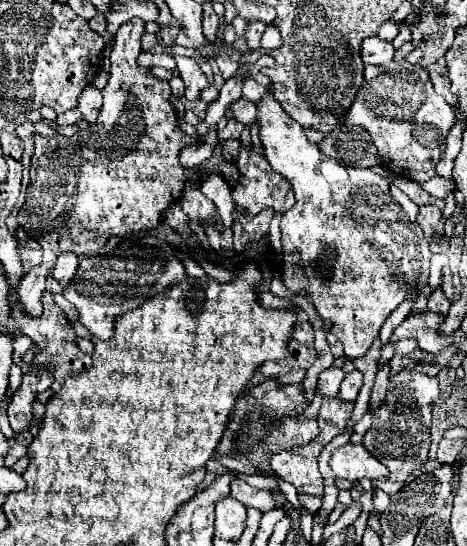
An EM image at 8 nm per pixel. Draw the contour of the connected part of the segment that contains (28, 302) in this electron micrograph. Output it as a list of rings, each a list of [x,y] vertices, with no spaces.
[[[43,260],[39,266],[35,268],[47,268],[47,270],[39,270],[39,272],[33,272],[29,270],[25,274],[25,278],[21,280],[21,286],[19,286],[19,296],[21,296],[21,304],[25,306],[27,314],[29,316],[39,316],[43,312],[43,306],[41,306],[41,294],[45,290],[45,280],[51,276],[51,270],[53,270],[53,264],[55,260]]]

